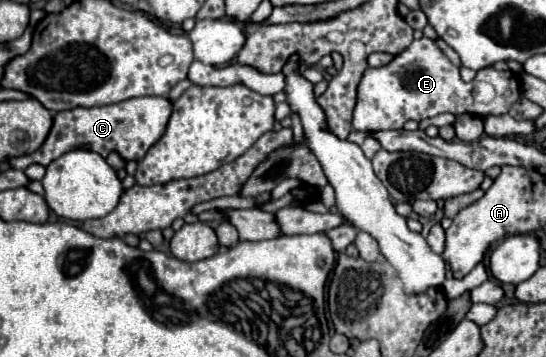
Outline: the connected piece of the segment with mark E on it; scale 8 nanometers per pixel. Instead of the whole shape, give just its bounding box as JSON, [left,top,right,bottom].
[352,37,522,131]

